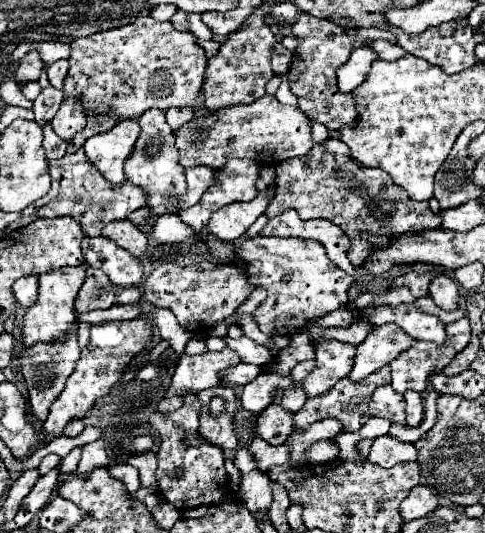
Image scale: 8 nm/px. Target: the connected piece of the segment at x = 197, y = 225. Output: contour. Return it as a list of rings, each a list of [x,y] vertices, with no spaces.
[[[230,160],[226,162],[226,168],[216,170],[216,182],[204,192],[204,196],[200,198],[200,202],[188,210],[180,210],[178,216],[182,218],[184,224],[192,226],[194,232],[202,232],[210,220],[210,214],[216,212],[222,206],[234,204],[234,202],[248,202],[256,196],[256,178],[258,178],[258,164],[254,160]]]

